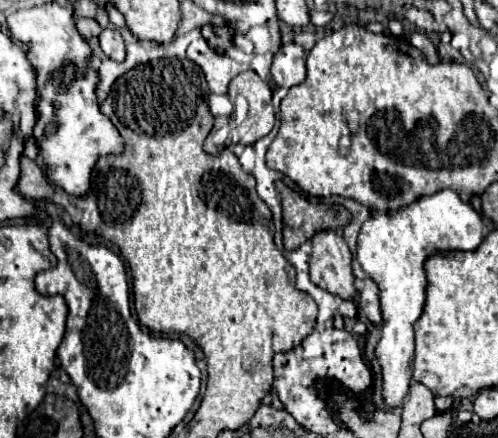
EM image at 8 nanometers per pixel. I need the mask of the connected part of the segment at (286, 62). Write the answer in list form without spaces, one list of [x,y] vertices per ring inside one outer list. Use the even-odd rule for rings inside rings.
[[[296,42],[282,44],[280,50],[274,54],[274,62],[272,62],[272,70],[270,70],[276,86],[292,88],[292,86],[304,82],[304,78],[306,78],[304,58],[306,58],[306,52],[300,44],[296,44]]]

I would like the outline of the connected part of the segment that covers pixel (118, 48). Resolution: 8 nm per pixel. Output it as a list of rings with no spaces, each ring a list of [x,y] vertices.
[[[102,30],[102,34],[100,34],[100,48],[102,48],[102,52],[108,58],[112,58],[116,62],[122,62],[124,56],[126,56],[124,54],[124,40],[122,40],[122,36],[114,34],[112,30]]]

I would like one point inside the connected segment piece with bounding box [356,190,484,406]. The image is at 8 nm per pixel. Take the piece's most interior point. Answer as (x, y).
(392, 248)

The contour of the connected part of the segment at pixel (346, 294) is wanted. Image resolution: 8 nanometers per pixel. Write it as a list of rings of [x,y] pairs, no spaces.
[[[336,230],[316,232],[310,256],[310,280],[344,300],[352,300],[356,294],[352,274],[352,254],[342,236]]]

